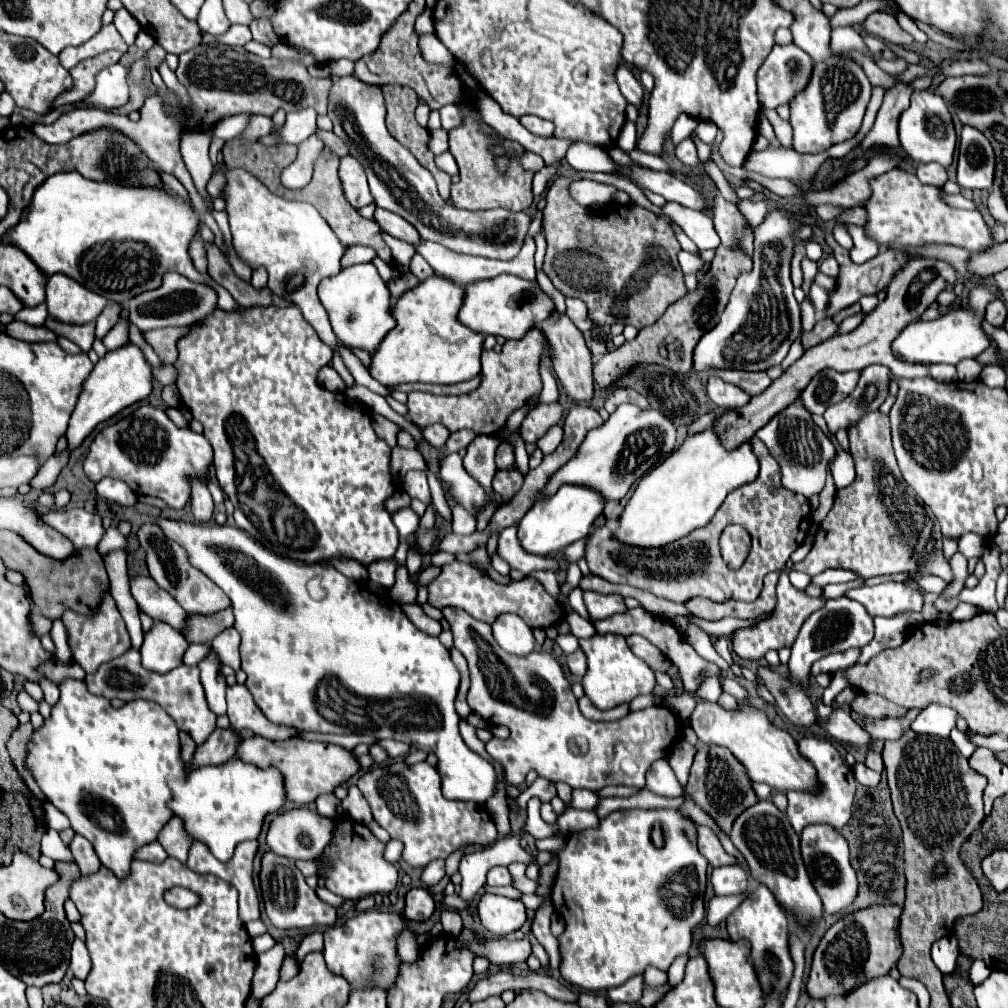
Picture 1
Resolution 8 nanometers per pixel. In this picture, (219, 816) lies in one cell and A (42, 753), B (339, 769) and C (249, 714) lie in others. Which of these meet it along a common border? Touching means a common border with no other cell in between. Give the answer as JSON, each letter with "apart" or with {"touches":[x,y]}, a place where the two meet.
{"A":{"touches":[170,800]},"B":{"touches":[266,768]},"C":"apart"}

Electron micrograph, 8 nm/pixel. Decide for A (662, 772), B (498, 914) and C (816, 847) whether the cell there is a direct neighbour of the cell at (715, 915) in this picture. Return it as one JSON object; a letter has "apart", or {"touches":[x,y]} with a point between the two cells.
{"A":"apart","B":"apart","C":"apart"}

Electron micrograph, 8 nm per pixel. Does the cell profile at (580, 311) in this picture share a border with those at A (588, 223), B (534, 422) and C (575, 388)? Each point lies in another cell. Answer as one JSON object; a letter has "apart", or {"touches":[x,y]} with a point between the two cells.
{"A":{"touches":[586,307]},"B":"apart","C":{"touches":[573,323]}}

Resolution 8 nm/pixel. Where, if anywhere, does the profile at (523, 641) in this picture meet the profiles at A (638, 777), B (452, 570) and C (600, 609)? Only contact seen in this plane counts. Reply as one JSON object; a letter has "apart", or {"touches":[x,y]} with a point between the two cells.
{"A":{"touches":[504,649]},"B":{"touches":[516,615]},"C":"apart"}

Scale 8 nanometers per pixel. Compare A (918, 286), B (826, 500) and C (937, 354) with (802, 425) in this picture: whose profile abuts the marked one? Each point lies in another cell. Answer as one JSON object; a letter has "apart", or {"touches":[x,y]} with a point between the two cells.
{"A":{"touches":[774,415]},"B":{"touches":[825,482]},"C":"apart"}

